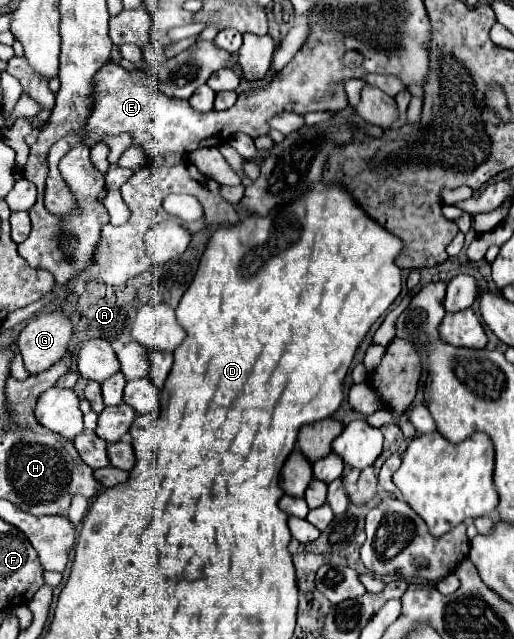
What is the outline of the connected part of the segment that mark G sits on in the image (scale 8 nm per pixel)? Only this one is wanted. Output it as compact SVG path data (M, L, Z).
M43 311L29 321L17 337L21 357L29 375L43 373L59 363L69 351L71 321L61 311Z

